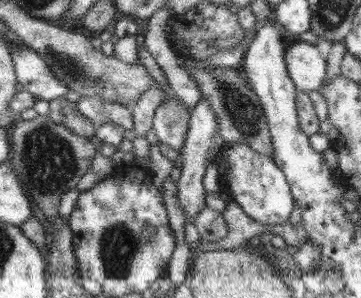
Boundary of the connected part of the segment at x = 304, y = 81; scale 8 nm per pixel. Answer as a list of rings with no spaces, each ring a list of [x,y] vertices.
[[[295,41],[284,51],[287,73],[295,87],[306,94],[319,91],[325,77],[326,61],[315,46]]]

